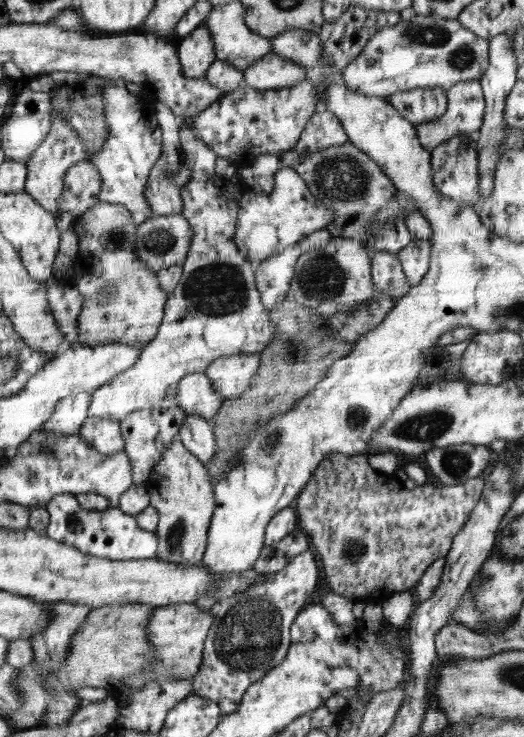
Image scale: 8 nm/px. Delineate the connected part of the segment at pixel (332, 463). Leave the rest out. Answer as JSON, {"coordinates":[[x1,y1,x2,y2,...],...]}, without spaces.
{"coordinates":[[332,453,326,458,319,468,315,470,312,478,307,482,303,493,296,498,296,507,298,519,300,520,300,528,309,535,311,548,316,549,320,554,321,564,324,565,324,580,330,586,331,592,344,598,356,599,358,601,368,603,382,604,387,598,394,595,394,592,408,591,408,588,418,585,423,574,431,566,432,562,438,561,439,558,445,558,450,552,450,544,452,544,452,536,456,536,466,524,471,516,472,509,478,505,480,498,483,495,483,490,486,488,488,481,487,475,482,473,476,478,468,479,466,482,455,485,439,485,433,486,424,484,406,490,402,481,398,479,396,474,382,473,374,470,369,463,369,457,362,453]]}

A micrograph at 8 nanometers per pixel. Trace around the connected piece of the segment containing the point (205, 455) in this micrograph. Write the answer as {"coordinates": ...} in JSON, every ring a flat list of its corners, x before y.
{"coordinates":[[187,414,184,417,178,440,204,464,208,463,216,452,212,424,198,414]]}

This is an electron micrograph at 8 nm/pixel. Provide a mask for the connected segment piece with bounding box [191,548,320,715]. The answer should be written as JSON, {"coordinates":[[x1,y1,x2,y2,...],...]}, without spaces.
{"coordinates":[[311,548,299,554,298,557,291,558,282,570,259,573,259,575,264,575,267,580,263,580,261,584,255,584,244,592,225,598,216,606,215,622,207,634,207,641,204,642,203,664,192,677,194,689,191,690,191,695,215,700,219,703,224,715,234,713,239,708,247,689,285,660,291,647,290,628,295,618,299,616,300,608,304,608,306,600,310,598,310,594,316,590,320,582,320,570,316,566]]}

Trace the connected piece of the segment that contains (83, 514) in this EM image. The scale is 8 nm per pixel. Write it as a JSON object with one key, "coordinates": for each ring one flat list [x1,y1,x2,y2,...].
{"coordinates":[[72,494,52,498,45,508,49,514,46,534,56,542,72,546,87,555,117,561,151,559,157,556,159,537,155,531,140,527,135,516,109,507,104,511,88,511,80,507,79,500]]}

